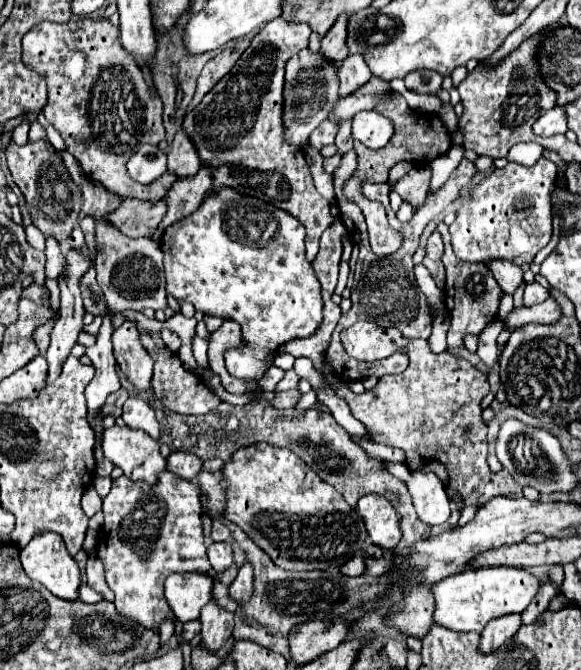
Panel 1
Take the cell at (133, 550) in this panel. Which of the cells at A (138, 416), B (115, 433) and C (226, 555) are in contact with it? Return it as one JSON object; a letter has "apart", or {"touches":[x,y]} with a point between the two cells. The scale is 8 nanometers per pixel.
{"A":"apart","B":{"touches":[144,480]},"C":{"touches":[209,561]}}

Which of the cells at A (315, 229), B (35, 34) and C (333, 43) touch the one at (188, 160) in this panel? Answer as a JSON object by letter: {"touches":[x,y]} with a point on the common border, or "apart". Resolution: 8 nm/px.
{"A":{"touches":[193,147]},"B":{"touches":[172,173]},"C":"apart"}

